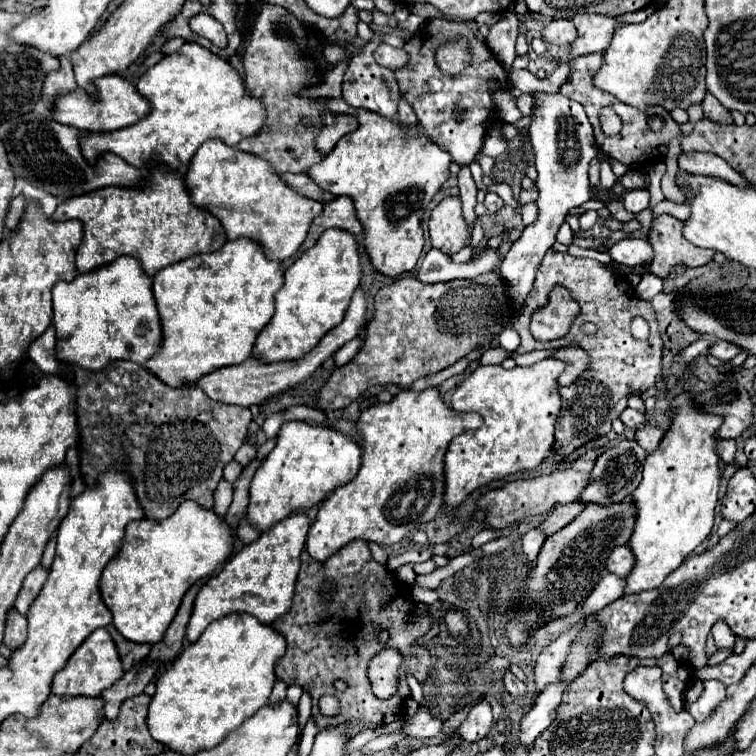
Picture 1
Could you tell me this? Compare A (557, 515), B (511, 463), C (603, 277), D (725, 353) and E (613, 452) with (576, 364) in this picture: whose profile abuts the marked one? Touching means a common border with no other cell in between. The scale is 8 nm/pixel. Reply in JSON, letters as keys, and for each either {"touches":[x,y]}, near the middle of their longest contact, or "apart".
{"A":"apart","B":{"touches":[563,368]},"C":{"touches":[583,370]},"D":"apart","E":"apart"}

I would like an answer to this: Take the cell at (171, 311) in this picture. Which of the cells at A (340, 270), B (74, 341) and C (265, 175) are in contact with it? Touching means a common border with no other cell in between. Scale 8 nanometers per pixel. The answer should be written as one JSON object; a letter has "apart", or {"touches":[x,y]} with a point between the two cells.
{"A":{"touches":[270,317]},"B":{"touches":[159,320]},"C":{"touches":[259,245]}}

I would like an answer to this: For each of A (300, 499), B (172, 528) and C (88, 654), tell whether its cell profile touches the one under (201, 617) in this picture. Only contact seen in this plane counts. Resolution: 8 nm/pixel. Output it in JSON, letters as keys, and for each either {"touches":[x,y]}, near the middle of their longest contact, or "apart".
{"A":{"touches":[285,518]},"B":{"touches":[224,563]},"C":"apart"}

